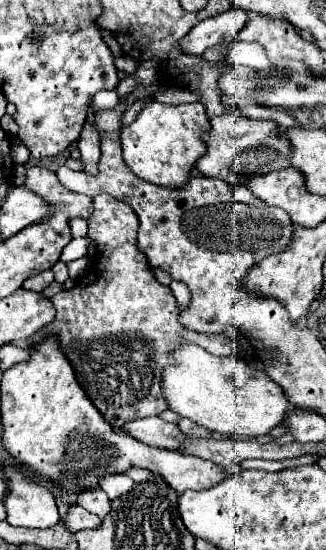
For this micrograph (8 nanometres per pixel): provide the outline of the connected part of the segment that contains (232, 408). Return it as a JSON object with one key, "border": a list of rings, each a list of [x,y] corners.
{"border":[[[180,342],[168,356],[174,360],[162,374],[162,394],[168,408],[210,432],[222,436],[232,434],[236,438],[264,436],[284,420],[288,410],[296,408],[284,398],[282,388],[274,380],[262,370],[250,368],[240,358],[214,356],[192,342]]]}

